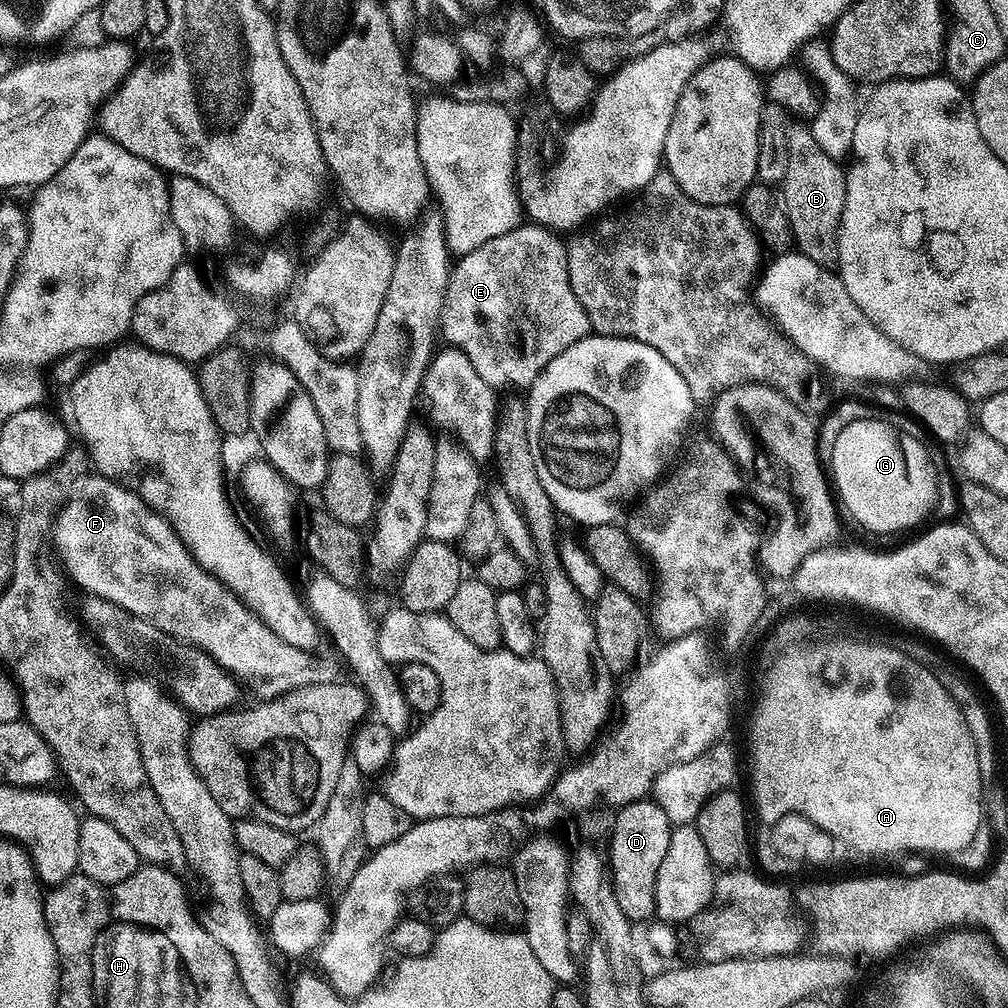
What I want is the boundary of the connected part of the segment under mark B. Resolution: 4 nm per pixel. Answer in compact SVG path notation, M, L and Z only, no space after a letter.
M796 122L788 128L788 158L782 181L782 199L786 218L790 218L794 248L810 258L810 262L818 262L818 266L829 270L835 269L840 262L840 219L846 206L847 181L841 161L830 158L830 154L814 142L811 127Z

